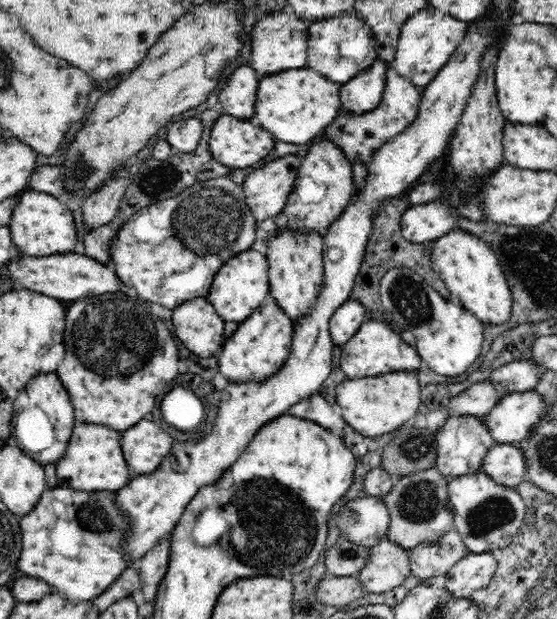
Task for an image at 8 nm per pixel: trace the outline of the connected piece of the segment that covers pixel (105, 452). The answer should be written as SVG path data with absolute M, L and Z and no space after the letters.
M83 424L73 430L71 442L68 441L64 454L56 461L56 478L58 486L73 491L118 491L131 479L127 461L119 448L119 432L97 426Z

